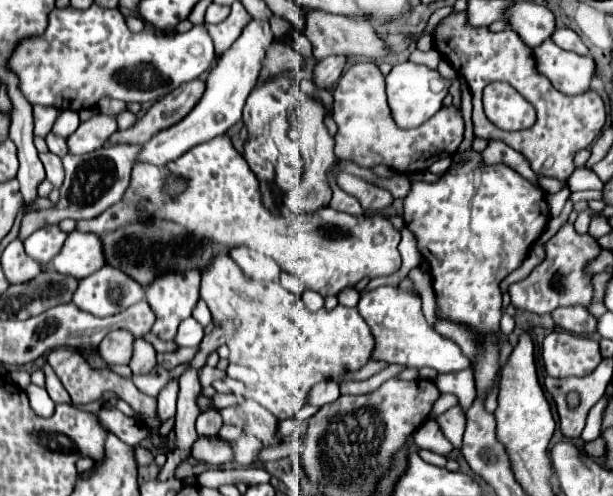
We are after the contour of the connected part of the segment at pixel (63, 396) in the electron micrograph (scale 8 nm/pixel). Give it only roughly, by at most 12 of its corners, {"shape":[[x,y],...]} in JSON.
{"shape":[[50,367],[44,369],[46,391],[56,403],[72,403]]}

